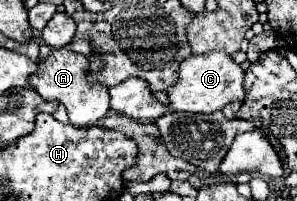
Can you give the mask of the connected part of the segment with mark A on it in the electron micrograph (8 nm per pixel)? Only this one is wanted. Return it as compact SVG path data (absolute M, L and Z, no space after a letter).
M53 49L51 55L45 59L45 63L39 63L37 75L33 75L31 87L43 97L43 99L57 99L67 107L69 123L75 127L93 127L99 125L101 119L109 115L109 93L107 87L101 83L89 83L89 59L85 55L73 53L69 49Z

